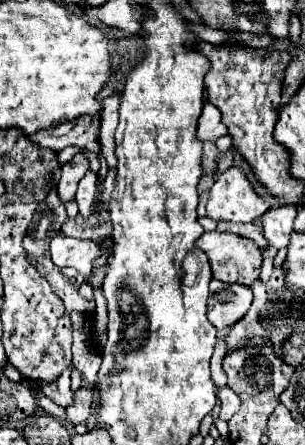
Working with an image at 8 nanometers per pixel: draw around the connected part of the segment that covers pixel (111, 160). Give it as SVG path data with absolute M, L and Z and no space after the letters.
M120 89L106 97L102 101L102 127L100 127L100 137L102 137L102 155L108 161L108 167L116 167L118 159L114 155L114 131L118 125L118 105L120 105Z

